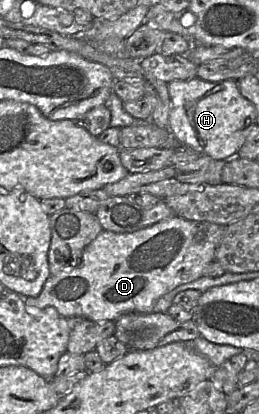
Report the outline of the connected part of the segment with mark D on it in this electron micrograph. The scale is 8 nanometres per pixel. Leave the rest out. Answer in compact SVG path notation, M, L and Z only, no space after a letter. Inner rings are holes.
M172 216L132 233L104 230L85 248L79 265L51 275L37 297L27 297L29 312L54 307L65 318L82 317L92 321L116 321L127 313L153 313L158 299L182 284L204 276L205 268L215 260L215 250L226 226Z

